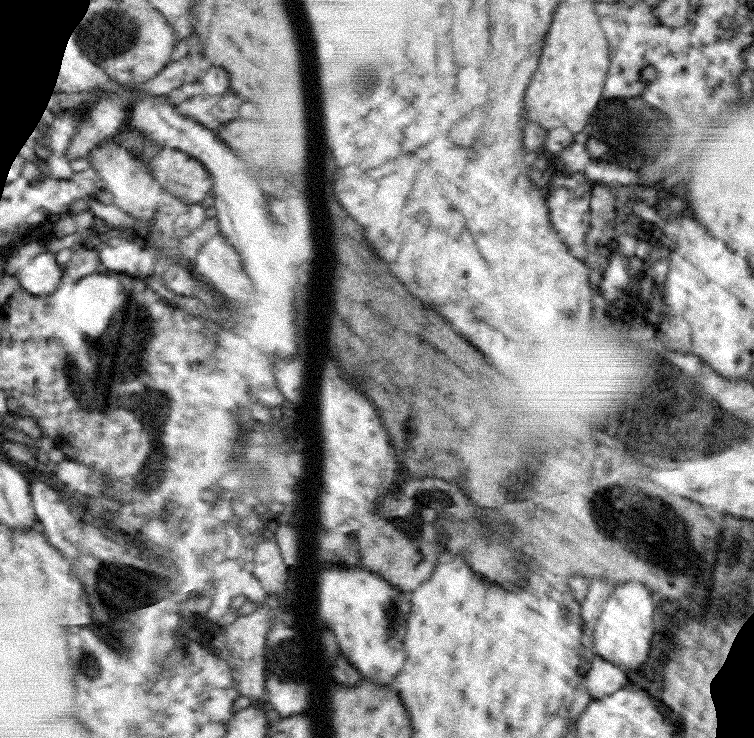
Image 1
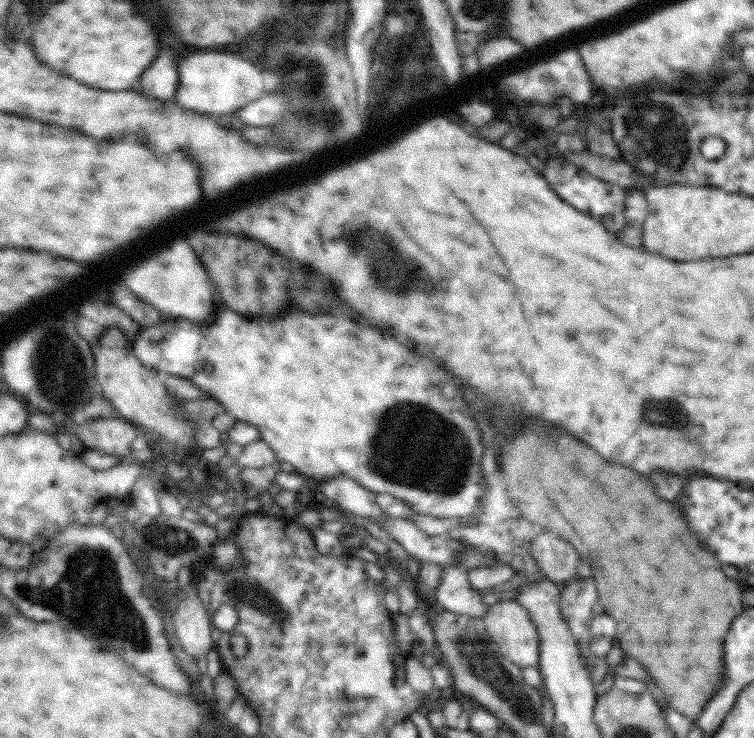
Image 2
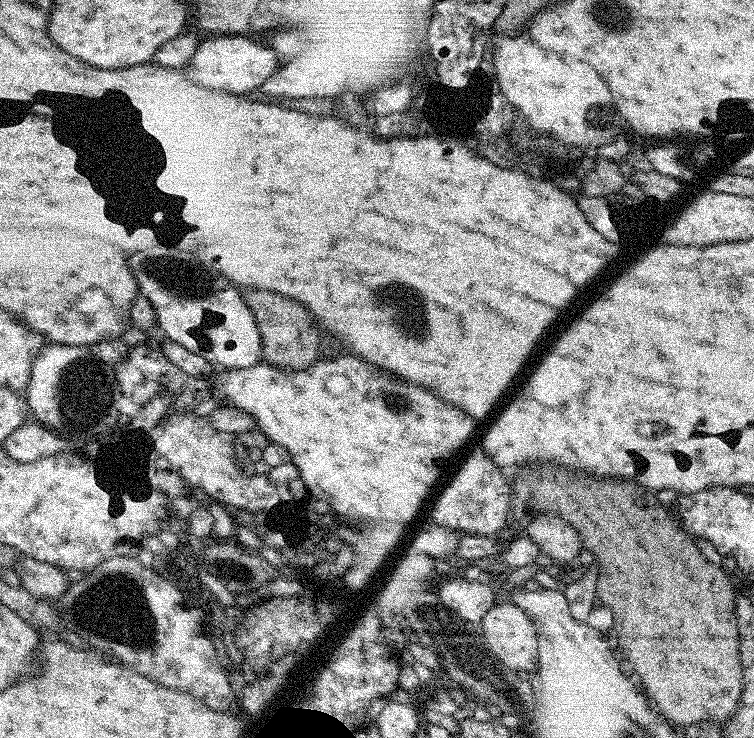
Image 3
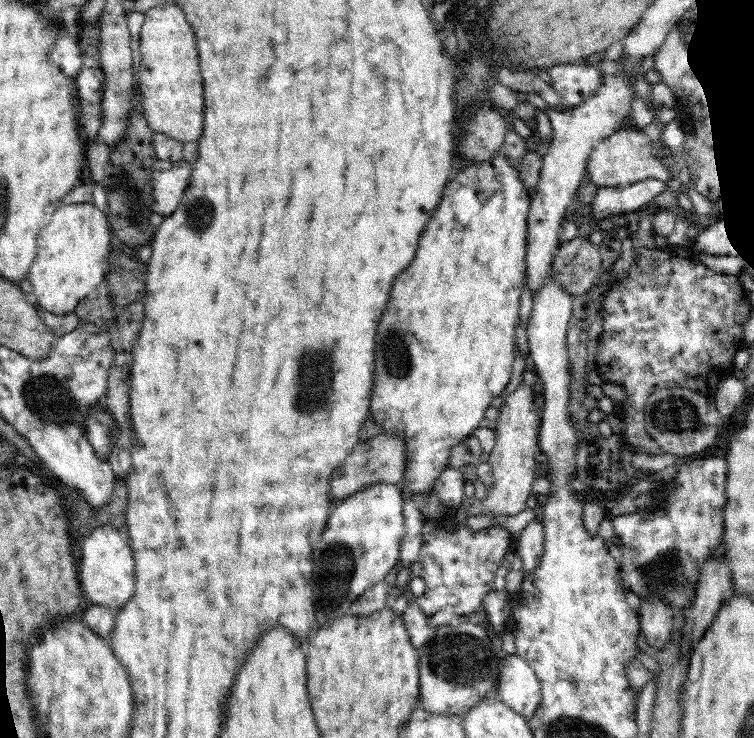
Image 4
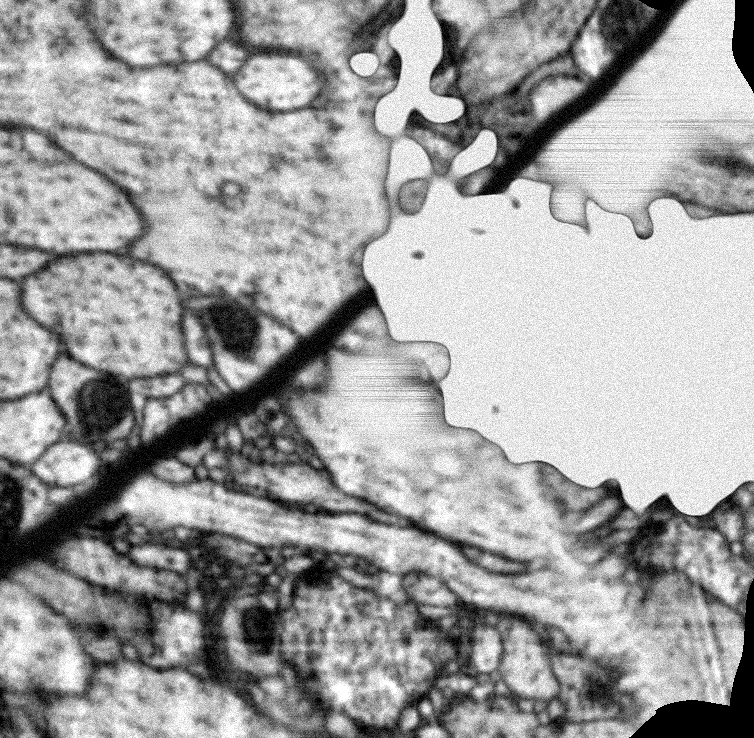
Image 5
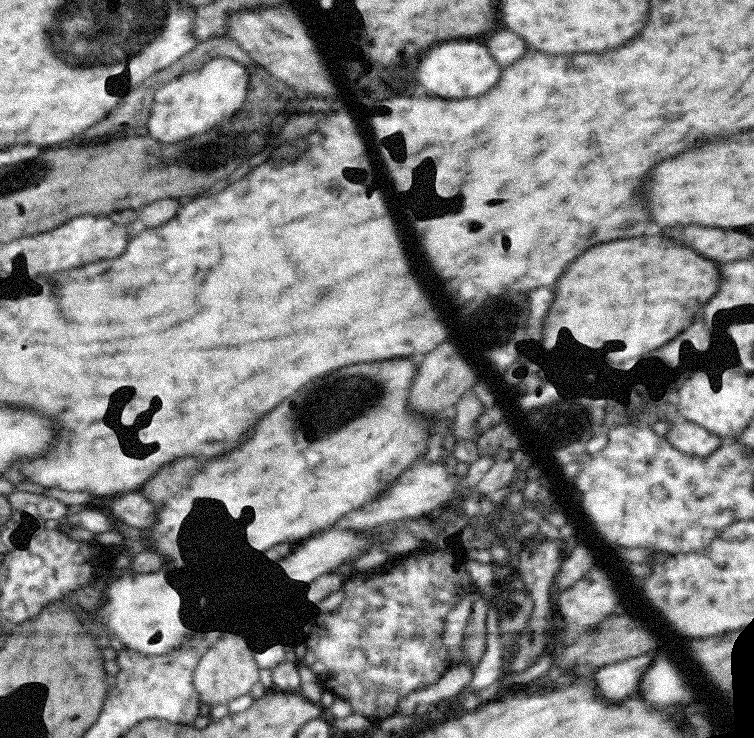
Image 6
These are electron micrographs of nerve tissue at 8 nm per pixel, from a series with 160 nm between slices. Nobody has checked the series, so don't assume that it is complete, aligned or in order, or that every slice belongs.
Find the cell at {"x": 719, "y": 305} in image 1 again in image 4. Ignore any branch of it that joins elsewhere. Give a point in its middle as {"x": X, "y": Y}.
{"x": 72, "y": 255}

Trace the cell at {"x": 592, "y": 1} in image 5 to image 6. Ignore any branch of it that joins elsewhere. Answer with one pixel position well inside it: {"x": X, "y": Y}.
{"x": 298, "y": 47}

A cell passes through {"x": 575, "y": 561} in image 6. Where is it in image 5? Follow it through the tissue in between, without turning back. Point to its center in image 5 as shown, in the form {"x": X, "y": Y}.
{"x": 158, "y": 556}

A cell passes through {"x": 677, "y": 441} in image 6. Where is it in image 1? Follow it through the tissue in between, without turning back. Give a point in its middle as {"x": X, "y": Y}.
{"x": 247, "y": 731}

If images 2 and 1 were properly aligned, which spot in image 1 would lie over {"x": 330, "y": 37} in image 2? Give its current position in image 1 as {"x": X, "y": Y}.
{"x": 691, "y": 508}

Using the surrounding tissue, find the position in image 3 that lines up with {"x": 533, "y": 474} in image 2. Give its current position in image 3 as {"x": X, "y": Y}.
{"x": 524, "y": 472}

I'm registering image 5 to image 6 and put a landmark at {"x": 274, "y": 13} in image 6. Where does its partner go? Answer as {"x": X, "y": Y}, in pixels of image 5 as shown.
{"x": 514, "y": 37}

